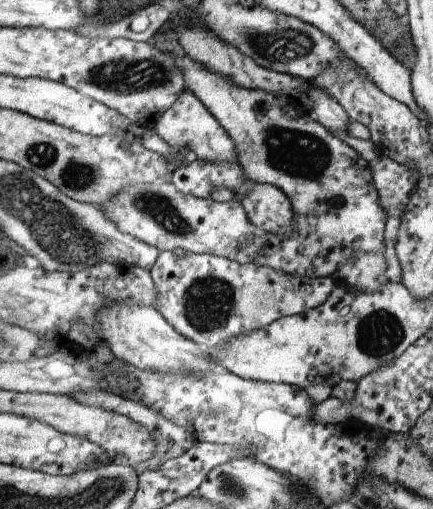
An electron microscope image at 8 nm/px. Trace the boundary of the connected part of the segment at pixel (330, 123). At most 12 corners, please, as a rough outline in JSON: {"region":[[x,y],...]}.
{"region":[[311,86],[312,112],[328,130],[347,132],[350,118],[325,90]]}

